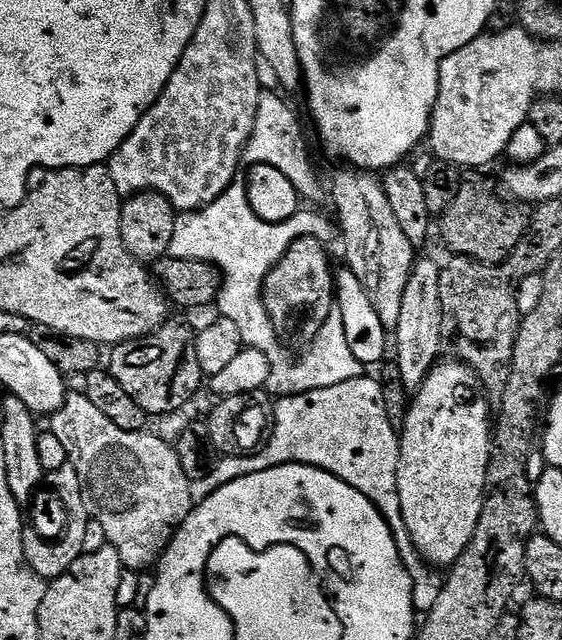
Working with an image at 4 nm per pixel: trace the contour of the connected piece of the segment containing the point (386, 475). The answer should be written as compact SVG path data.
M363 376L344 380L344 384L332 384L332 388L316 388L316 392L304 392L300 396L288 396L277 399L272 406L272 429L257 452L252 454L232 454L219 457L216 468L204 476L204 480L190 483L194 503L203 502L212 492L224 488L224 484L232 484L232 480L240 480L240 476L248 476L252 472L264 472L273 466L284 466L287 462L299 462L301 466L315 466L321 470L335 474L340 480L352 484L356 492L364 492L368 500L384 516L392 536L396 540L396 548L403 560L409 560L408 569L414 578L414 608L415 611L425 612L440 600L440 592L444 581L443 575L435 567L421 557L415 556L416 551L408 528L404 524L404 512L400 508L400 496L396 492L396 472L398 471L398 443L400 434L393 430L385 412L384 392L382 383L377 377Z

